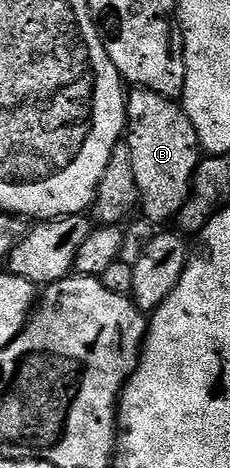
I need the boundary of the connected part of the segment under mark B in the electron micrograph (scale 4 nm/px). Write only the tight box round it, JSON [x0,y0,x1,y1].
[126,87,200,222]

